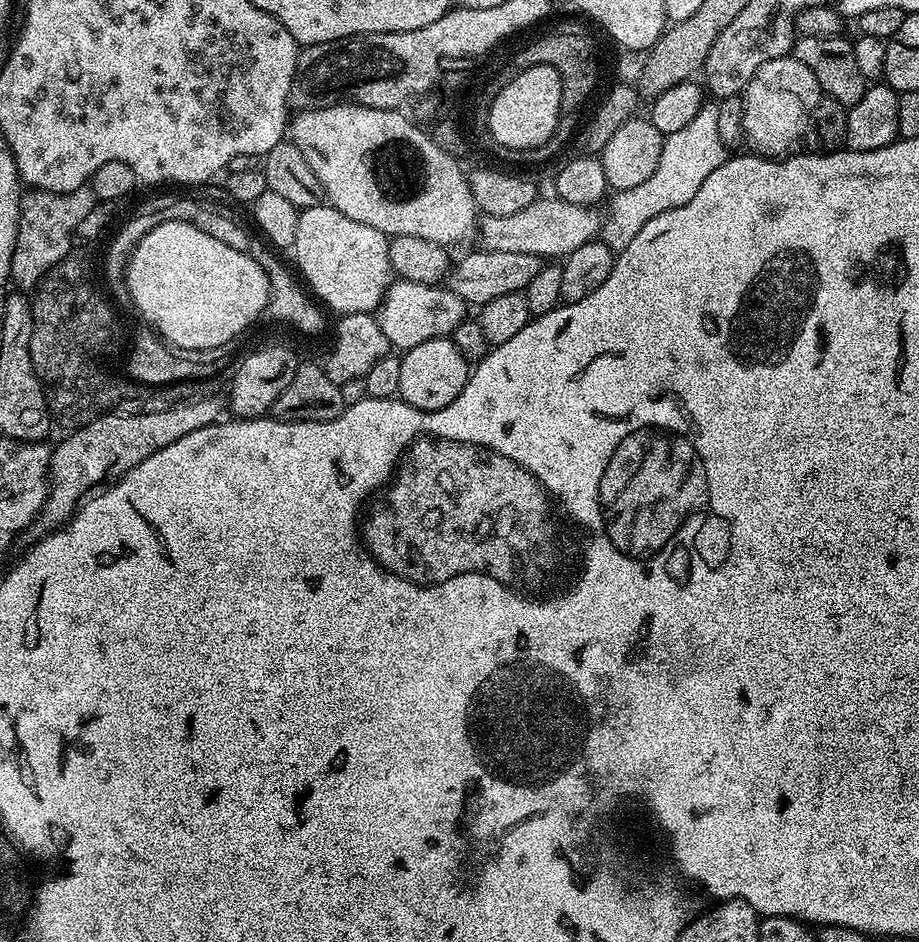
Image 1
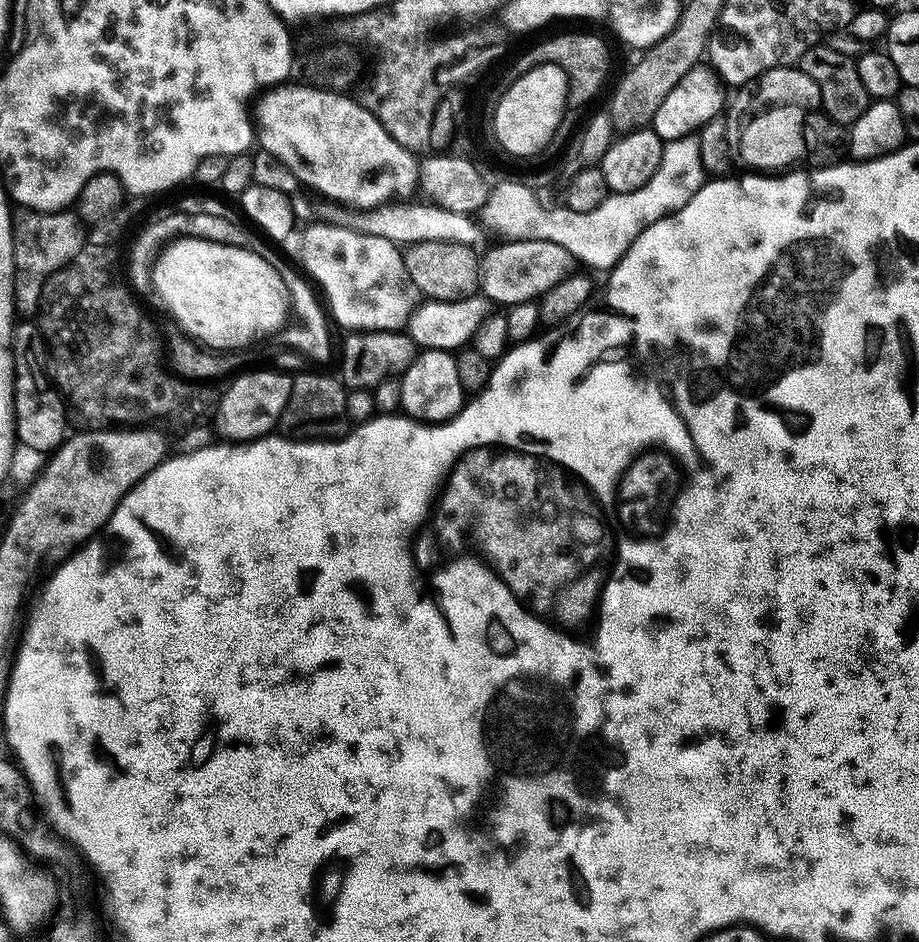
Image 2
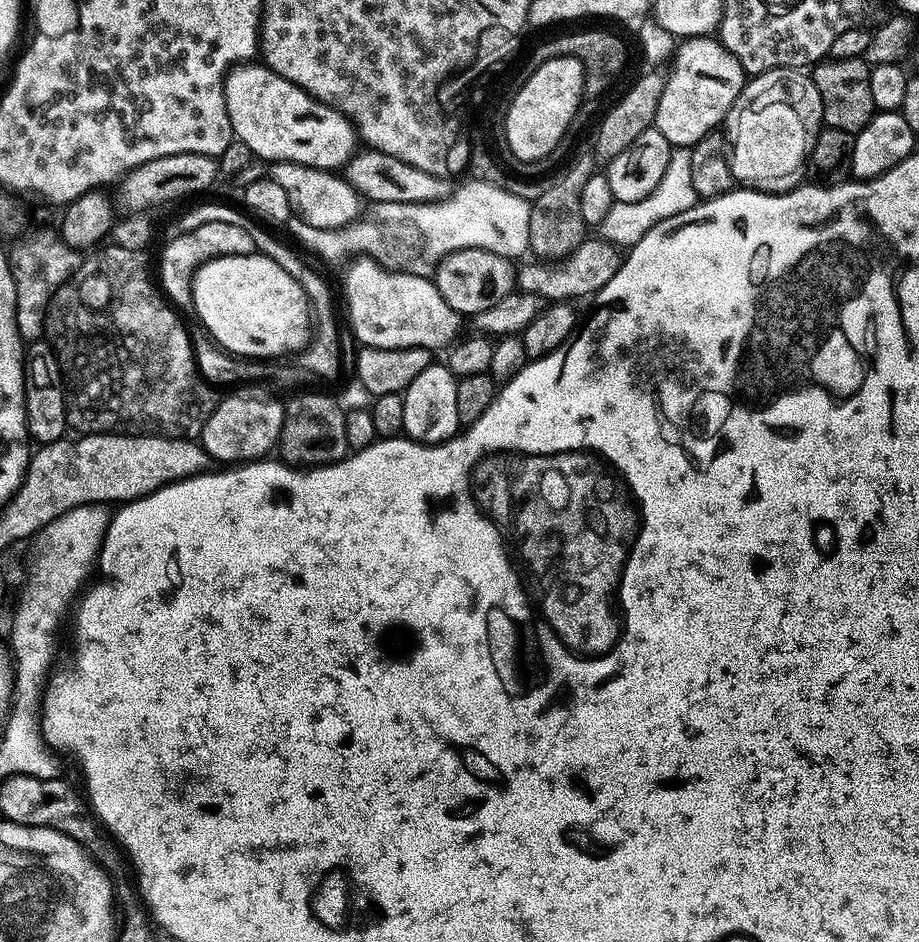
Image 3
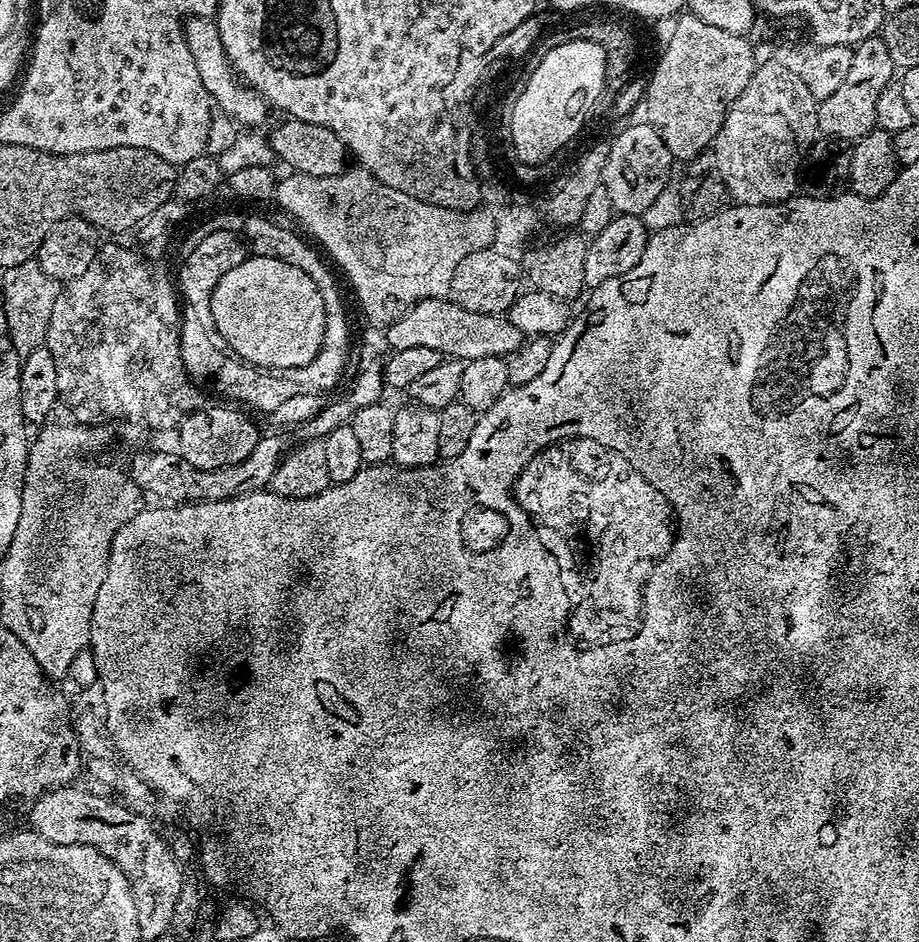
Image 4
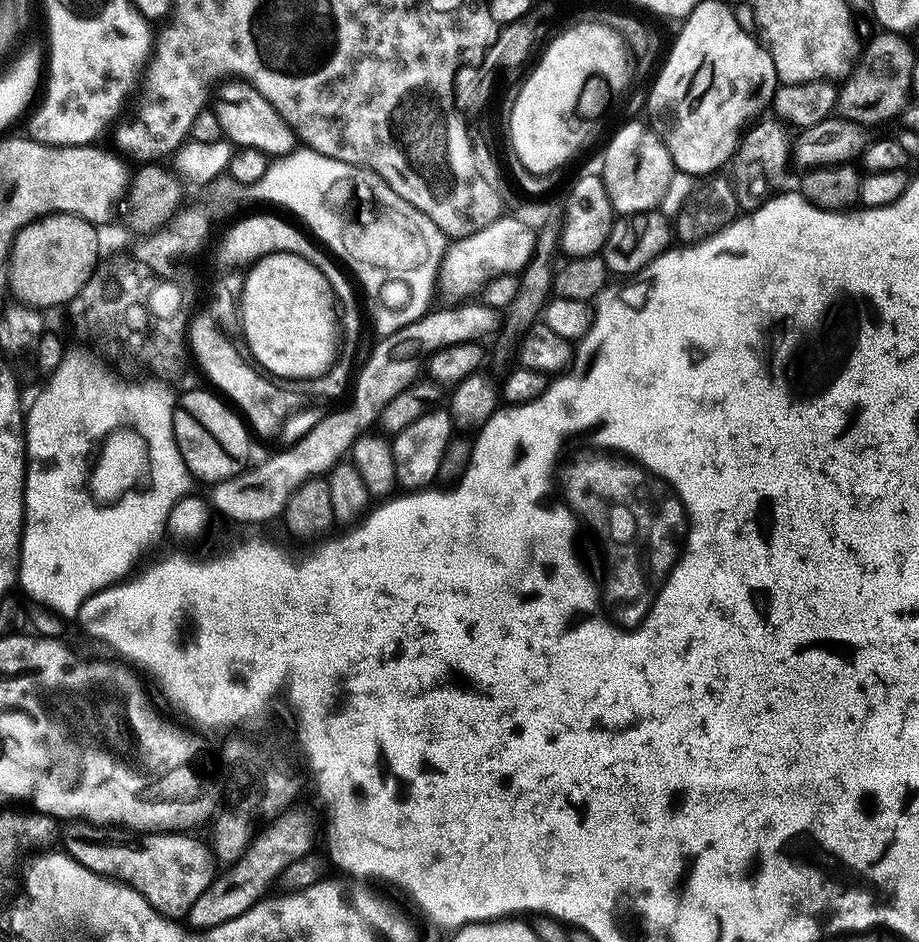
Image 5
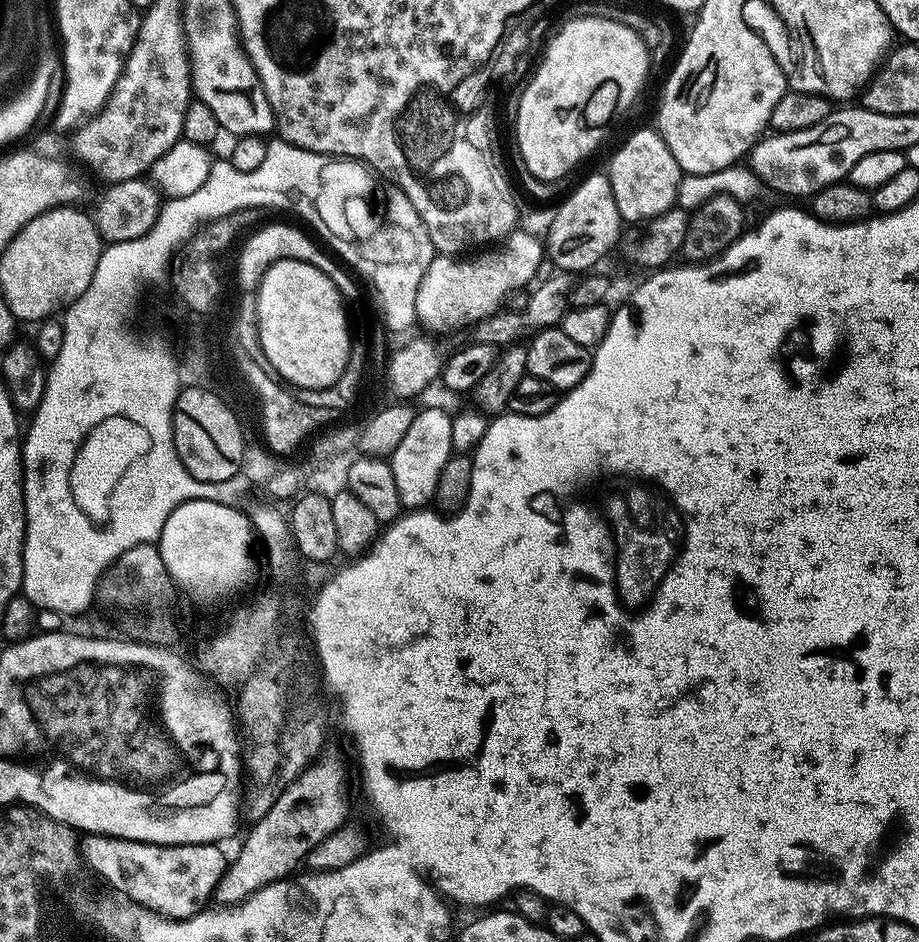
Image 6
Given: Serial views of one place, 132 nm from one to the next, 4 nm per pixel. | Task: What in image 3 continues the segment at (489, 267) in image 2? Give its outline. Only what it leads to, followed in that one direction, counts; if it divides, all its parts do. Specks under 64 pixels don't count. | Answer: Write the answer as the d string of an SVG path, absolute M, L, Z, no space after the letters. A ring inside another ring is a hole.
M586 238L574 251L559 262L521 263L518 268L518 288L521 292L535 292L548 302L568 302L571 296L595 297L596 293L614 278L620 268L622 252L617 245L603 238Z

